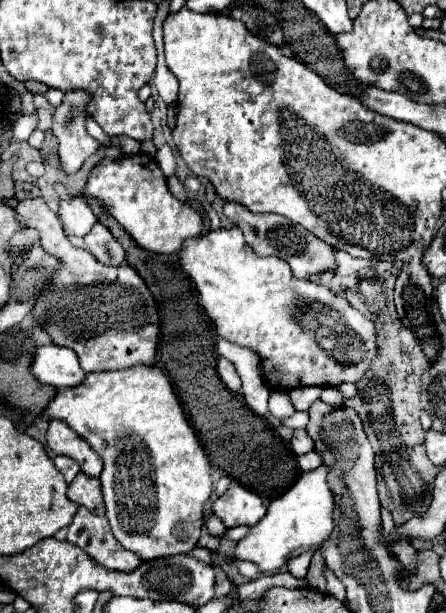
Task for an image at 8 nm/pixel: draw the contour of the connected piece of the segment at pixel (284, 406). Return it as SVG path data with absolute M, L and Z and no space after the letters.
M274 392L270 396L270 414L276 416L276 418L288 418L288 416L294 414L294 406L292 406L288 394Z

